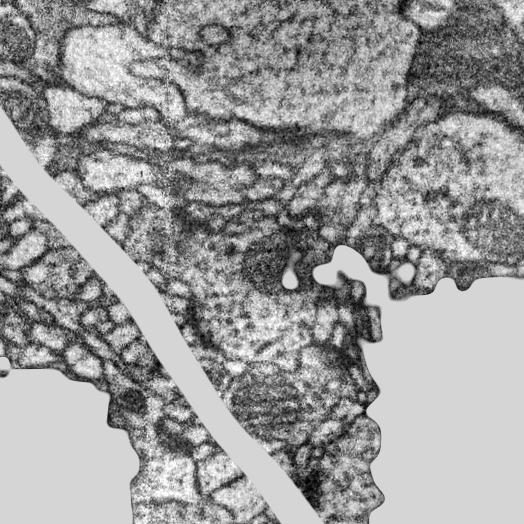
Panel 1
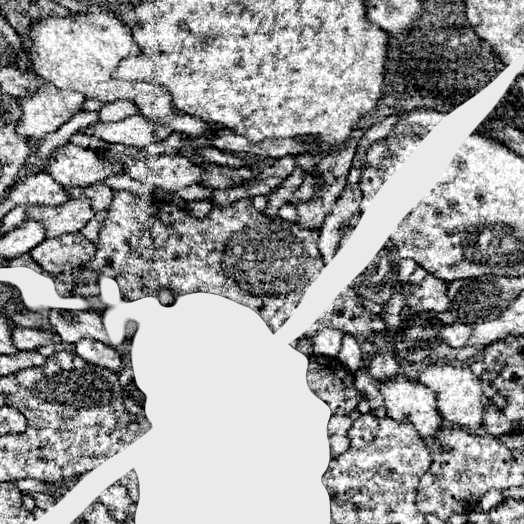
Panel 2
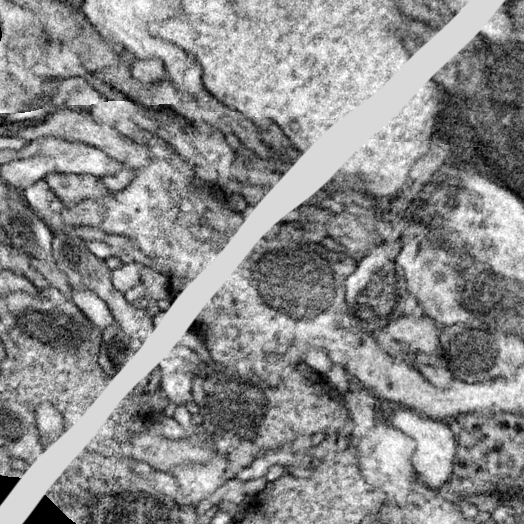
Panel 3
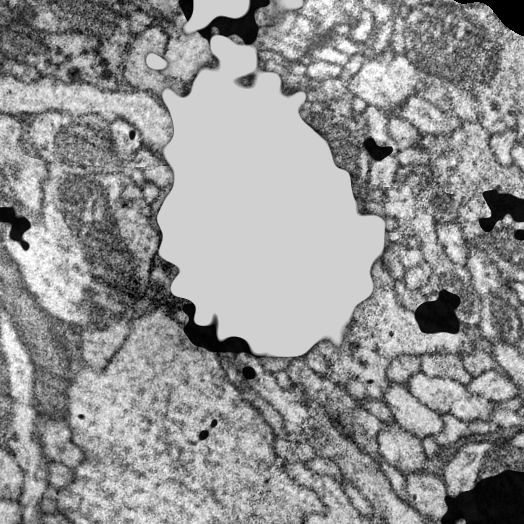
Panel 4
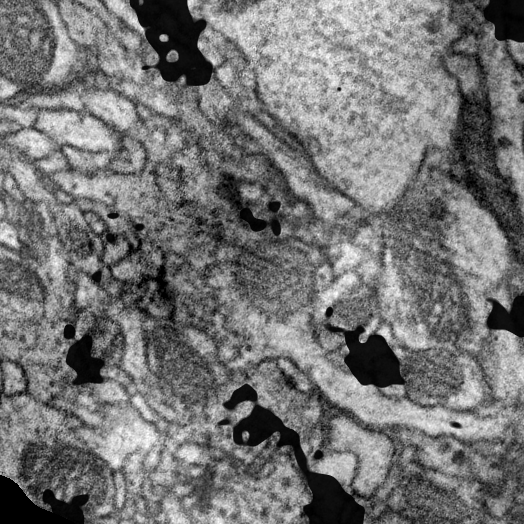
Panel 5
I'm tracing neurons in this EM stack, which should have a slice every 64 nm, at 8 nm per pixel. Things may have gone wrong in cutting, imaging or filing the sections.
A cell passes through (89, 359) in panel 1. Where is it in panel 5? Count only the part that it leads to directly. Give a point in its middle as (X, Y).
(89, 296)

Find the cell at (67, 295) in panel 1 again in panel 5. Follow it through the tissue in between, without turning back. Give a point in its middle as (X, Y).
(83, 161)

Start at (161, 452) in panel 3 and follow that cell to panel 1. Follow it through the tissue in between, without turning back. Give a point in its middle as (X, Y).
(225, 466)

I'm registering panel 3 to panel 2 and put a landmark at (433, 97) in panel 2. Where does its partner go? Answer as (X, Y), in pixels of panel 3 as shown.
(497, 169)

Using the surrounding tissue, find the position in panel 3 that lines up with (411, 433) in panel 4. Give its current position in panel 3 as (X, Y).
(94, 113)

